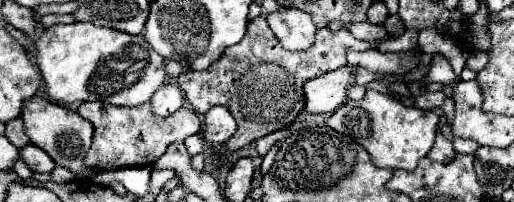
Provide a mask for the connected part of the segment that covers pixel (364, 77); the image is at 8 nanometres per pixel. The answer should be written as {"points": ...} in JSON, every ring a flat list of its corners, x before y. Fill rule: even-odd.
{"points":[[356,66,355,71,356,71,355,81,356,84,360,86,365,86,370,82,380,80,382,77,382,74,370,72,367,69,360,66]]}

